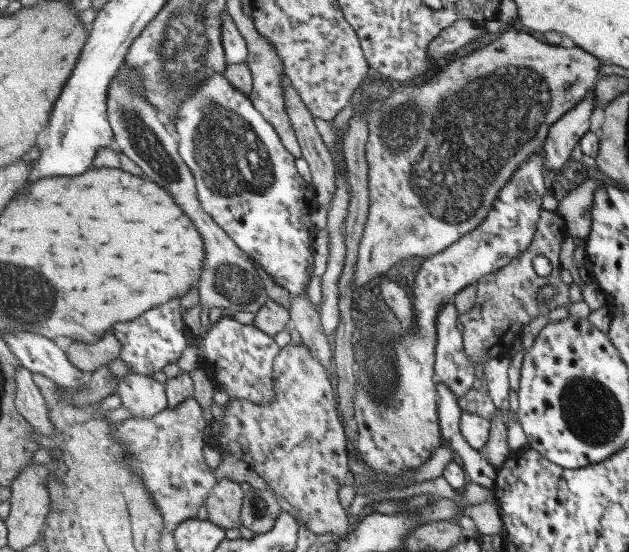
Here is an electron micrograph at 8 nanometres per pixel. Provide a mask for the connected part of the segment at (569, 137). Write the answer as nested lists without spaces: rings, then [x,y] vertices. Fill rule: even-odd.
[[[588,91],[568,113],[552,124],[546,140],[543,142],[543,155],[546,170],[571,165],[570,152],[580,137],[588,131],[590,114],[594,110],[594,92]]]

